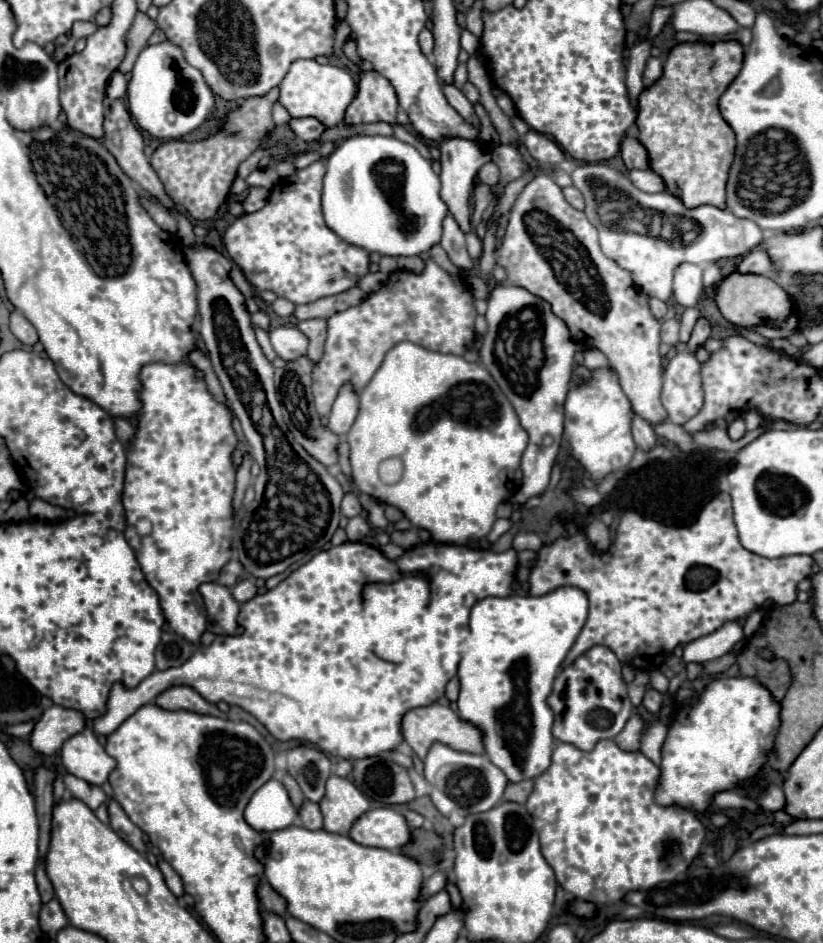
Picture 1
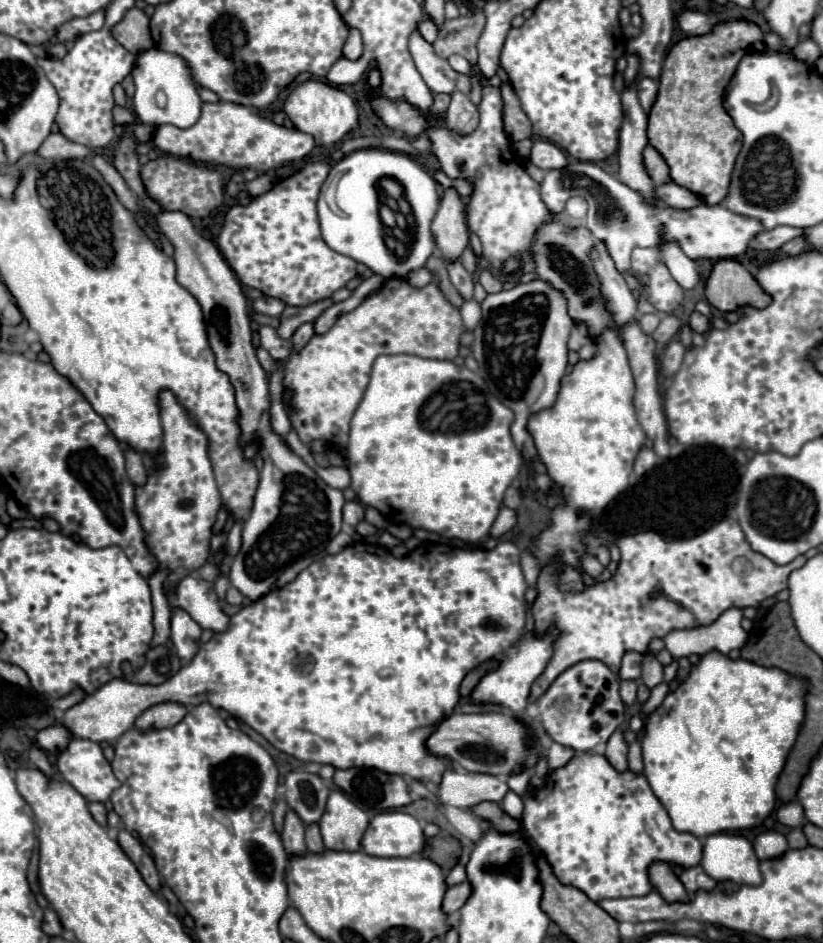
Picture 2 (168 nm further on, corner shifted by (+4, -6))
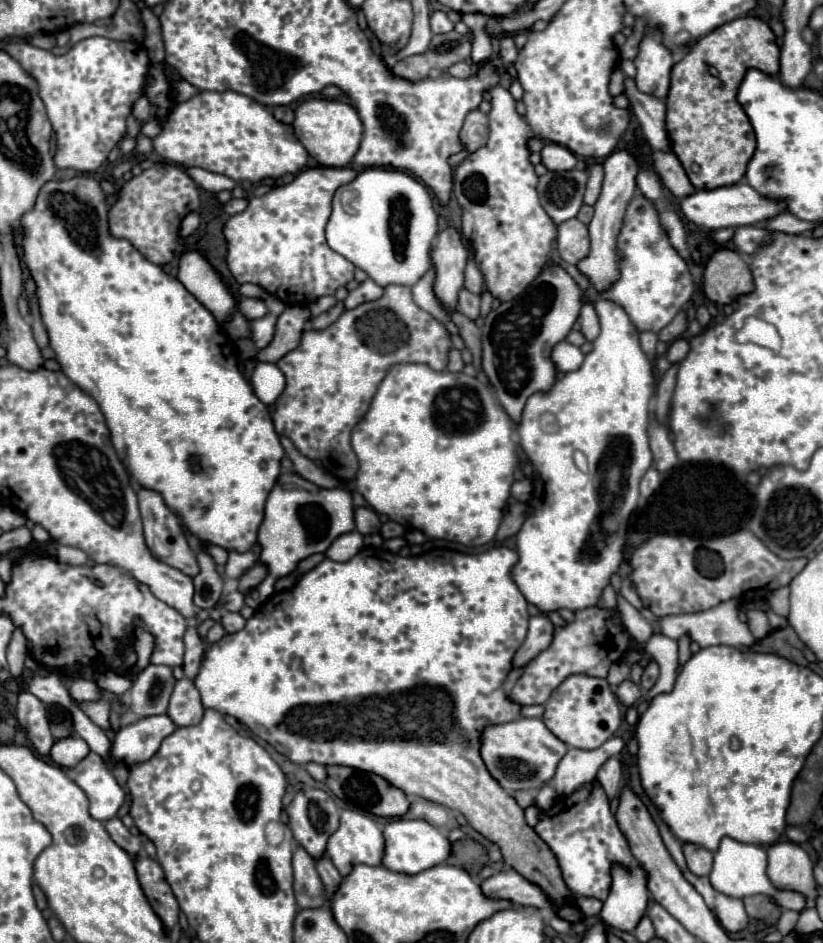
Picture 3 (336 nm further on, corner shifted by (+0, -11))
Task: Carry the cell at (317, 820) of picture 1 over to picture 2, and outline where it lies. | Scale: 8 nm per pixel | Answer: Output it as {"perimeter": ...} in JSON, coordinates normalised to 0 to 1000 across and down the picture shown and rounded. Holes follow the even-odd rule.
{"perimeter":[[[375,874],[373,876],[373,880],[371,880],[371,893],[373,893],[373,901],[378,906],[392,906],[395,897],[392,897],[392,891],[390,891],[385,874]]]}

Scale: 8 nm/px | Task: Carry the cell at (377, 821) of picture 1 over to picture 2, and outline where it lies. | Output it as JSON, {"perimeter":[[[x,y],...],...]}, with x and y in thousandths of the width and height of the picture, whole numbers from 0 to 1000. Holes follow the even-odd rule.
{"perimeter":[[[463,861],[453,865],[443,887],[441,903],[461,910],[497,910],[519,895],[514,876],[492,861]]]}

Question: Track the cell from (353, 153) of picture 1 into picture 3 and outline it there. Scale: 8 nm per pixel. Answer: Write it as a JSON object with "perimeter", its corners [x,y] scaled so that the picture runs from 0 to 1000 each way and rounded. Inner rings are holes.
{"perimeter":[[[443,177],[434,188],[407,203],[402,215],[402,230],[397,234],[397,258],[405,266],[424,275],[431,283],[441,285],[463,304],[470,302],[502,302],[524,283],[524,258],[531,249],[531,226],[526,222],[526,211],[521,200],[507,188],[468,177]]]}

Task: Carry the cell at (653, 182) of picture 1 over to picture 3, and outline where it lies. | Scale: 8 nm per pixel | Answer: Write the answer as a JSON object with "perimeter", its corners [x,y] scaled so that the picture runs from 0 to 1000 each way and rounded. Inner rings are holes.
{"perimeter":[[[886,196],[864,203],[844,203],[825,213],[830,228],[849,241],[857,243],[878,243],[878,241],[903,241],[903,239],[920,239],[937,228],[947,228],[951,224],[951,215],[937,215],[937,211],[922,211],[917,203],[908,196]]]}

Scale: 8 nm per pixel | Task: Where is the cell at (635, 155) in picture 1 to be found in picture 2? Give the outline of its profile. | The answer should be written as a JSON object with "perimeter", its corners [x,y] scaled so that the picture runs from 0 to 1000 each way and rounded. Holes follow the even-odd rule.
{"perimeter":[[[786,155],[786,157],[784,157],[781,168],[784,168],[784,176],[786,176],[786,180],[789,180],[789,185],[791,185],[791,189],[793,189],[793,193],[796,193],[798,197],[815,193],[813,176],[810,176],[808,168],[806,168],[793,155]]]}

